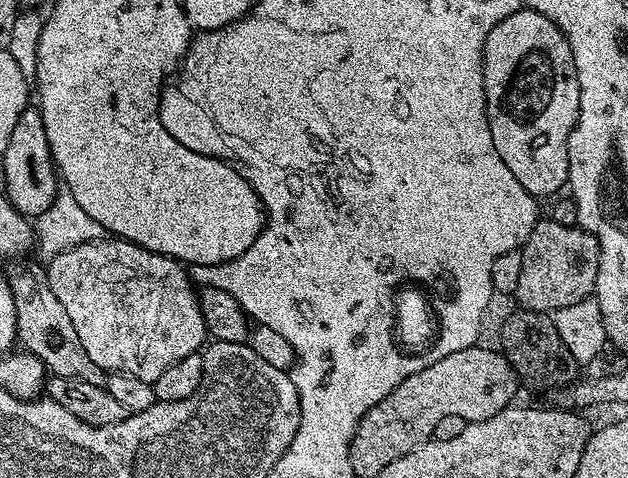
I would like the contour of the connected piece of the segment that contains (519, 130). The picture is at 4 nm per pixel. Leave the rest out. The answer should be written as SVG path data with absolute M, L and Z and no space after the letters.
M546 17L540 19L536 27L540 27L540 35L536 35L536 31L528 31L528 35L524 35L524 39L532 39L532 43L540 47L540 51L536 51L536 59L520 59L524 51L504 49L492 52L488 49L484 52L484 74L492 77L501 71L504 77L511 80L516 75L515 63L536 63L532 71L536 71L536 79L540 79L540 83L544 83L544 79L556 79L556 83L560 83L556 99L548 103L548 99L544 99L544 91L536 95L536 91L516 91L511 85L485 86L484 96L487 101L486 115L492 115L490 137L494 137L498 157L502 157L506 169L518 177L518 185L522 185L524 191L543 197L554 194L568 182L568 138L580 116L580 86L576 80L570 45L564 47L564 55L552 55L552 51L548 51L548 43L556 43L563 33Z

